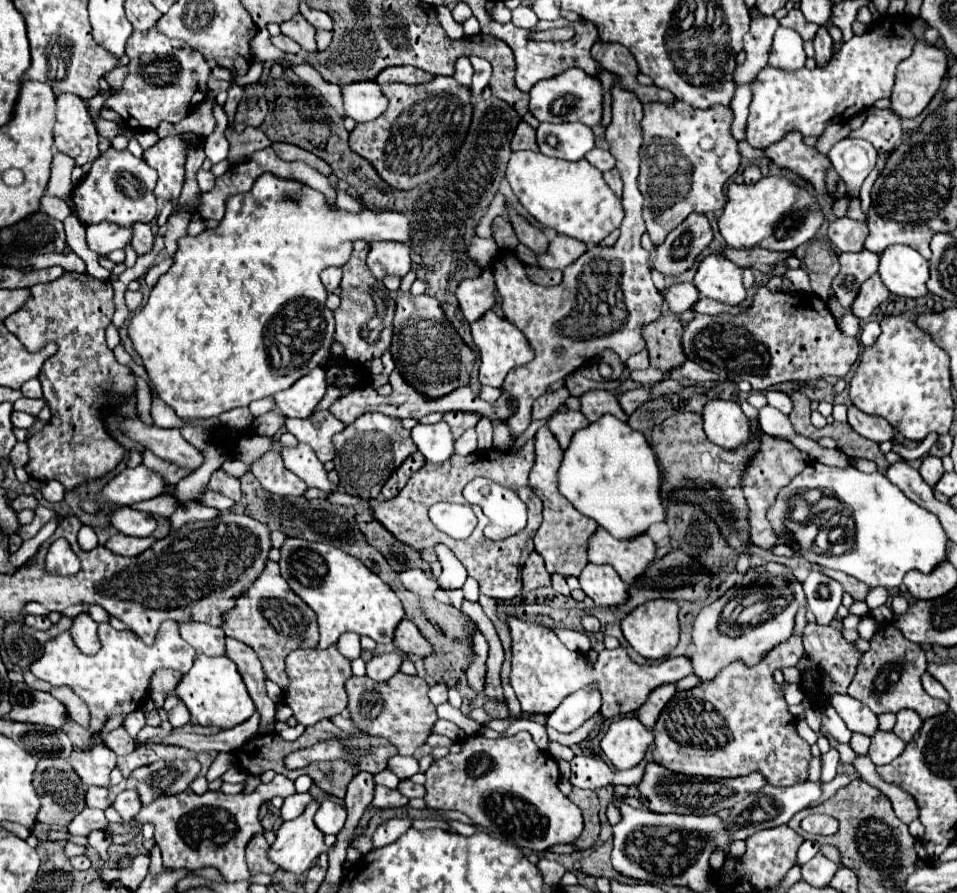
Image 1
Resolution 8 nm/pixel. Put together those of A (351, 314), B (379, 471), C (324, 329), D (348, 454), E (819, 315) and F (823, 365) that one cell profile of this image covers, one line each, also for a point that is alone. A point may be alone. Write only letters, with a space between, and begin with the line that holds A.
A
B D
C
E F

